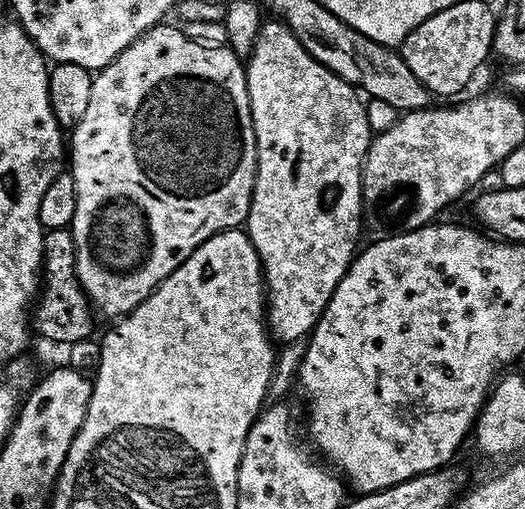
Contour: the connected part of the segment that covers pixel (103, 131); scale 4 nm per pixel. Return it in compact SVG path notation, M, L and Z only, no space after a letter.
M168 22L157 24L130 46L126 46L126 50L122 50L122 54L118 54L114 62L93 75L86 114L82 122L78 122L70 132L70 171L78 190L78 206L74 210L70 231L76 247L76 273L80 289L88 295L93 309L99 315L101 312L104 316L112 316L111 318L126 316L167 276L174 274L176 265L186 262L186 258L190 258L190 254L194 254L194 250L202 242L206 242L206 238L225 232L227 228L239 228L248 219L256 177L256 139L250 114L248 74L242 60L227 46L198 46L198 42L190 42L190 38L186 38L179 27L171 28Z

